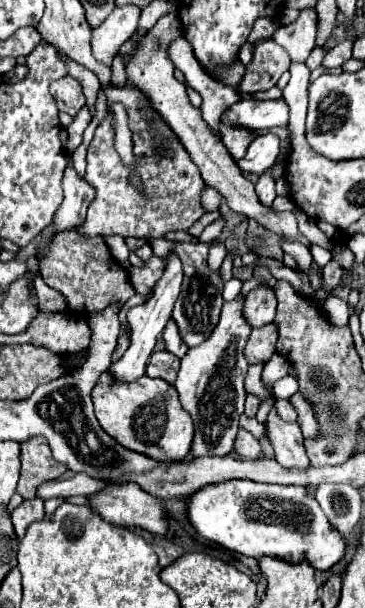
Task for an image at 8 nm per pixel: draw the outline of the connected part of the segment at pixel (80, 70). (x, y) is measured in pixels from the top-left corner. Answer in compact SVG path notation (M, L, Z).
M67 59L67 69L69 69L69 75L75 77L81 87L83 87L83 93L87 97L87 107L91 111L91 117L95 117L95 103L97 103L97 93L99 93L99 81L95 79L95 75L91 71L87 71L85 67L79 67L77 63L71 63Z

